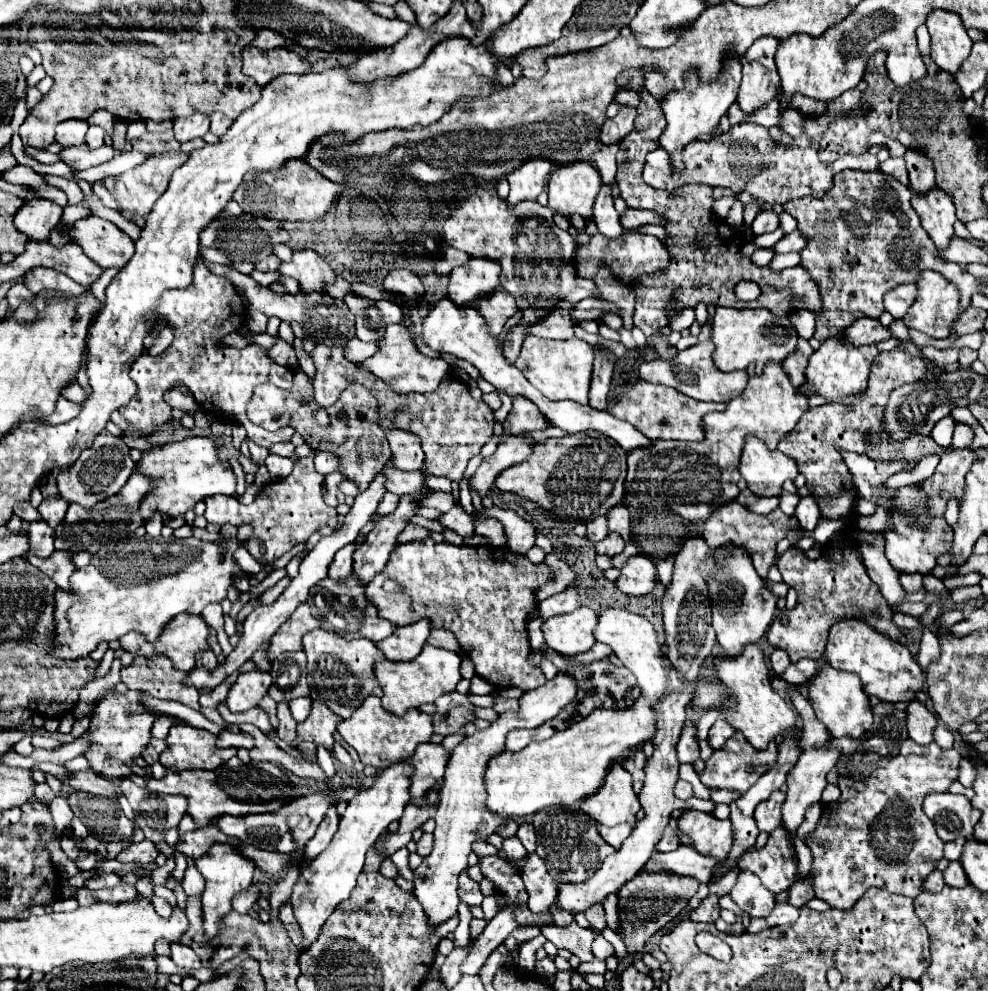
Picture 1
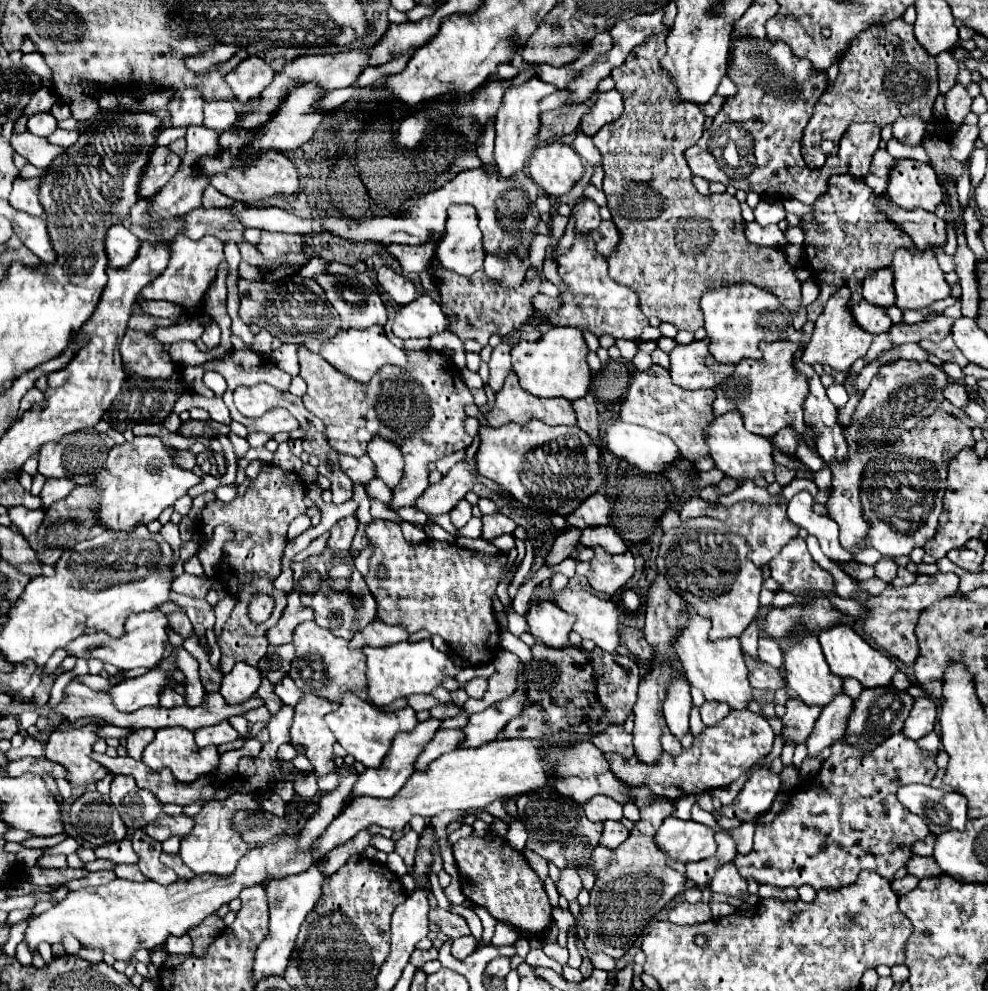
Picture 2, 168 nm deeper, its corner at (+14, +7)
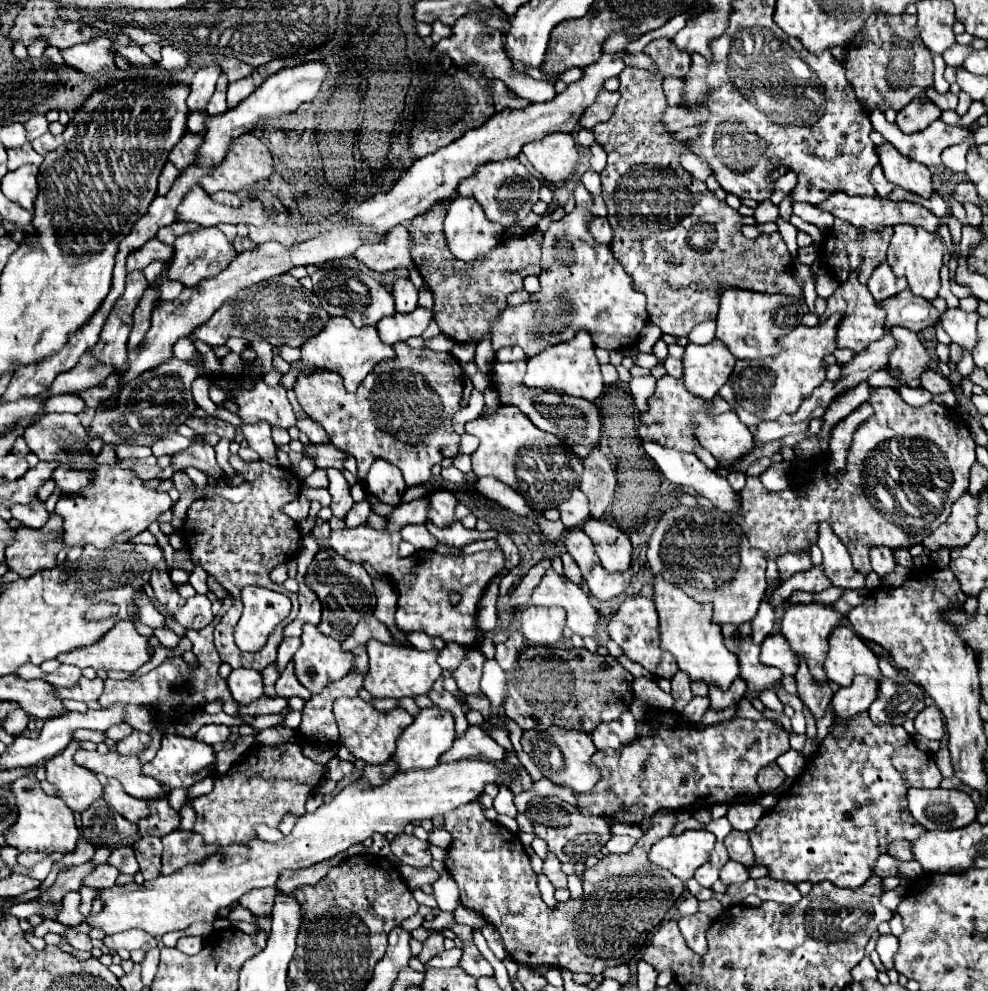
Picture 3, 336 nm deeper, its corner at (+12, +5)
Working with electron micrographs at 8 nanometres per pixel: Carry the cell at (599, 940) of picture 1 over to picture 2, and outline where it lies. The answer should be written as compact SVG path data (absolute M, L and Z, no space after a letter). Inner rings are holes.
M597 952L597 953L588 953L590 961L592 961L592 965L596 967L596 969L604 969L604 971L612 971L614 967L616 967L616 961L612 959L612 957L608 957L606 953Z

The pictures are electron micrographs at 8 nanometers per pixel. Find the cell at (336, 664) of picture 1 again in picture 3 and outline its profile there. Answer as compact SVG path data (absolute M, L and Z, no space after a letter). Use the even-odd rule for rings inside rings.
M304 625L302 631L302 645L294 655L294 665L296 665L296 677L298 681L310 691L310 693L320 693L330 681L342 679L350 669L352 669L352 659L354 655L348 651L342 651L340 641L328 639L318 631L314 625Z

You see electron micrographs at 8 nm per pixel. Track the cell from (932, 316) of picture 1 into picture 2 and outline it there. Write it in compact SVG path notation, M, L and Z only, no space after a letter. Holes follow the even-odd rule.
M898 249L898 253L894 253L894 261L892 261L892 271L894 271L894 289L896 289L896 307L906 311L906 309L926 309L932 303L950 297L952 287L946 283L942 269L938 267L938 261L934 257L932 249L926 249L918 255L912 255L904 249Z

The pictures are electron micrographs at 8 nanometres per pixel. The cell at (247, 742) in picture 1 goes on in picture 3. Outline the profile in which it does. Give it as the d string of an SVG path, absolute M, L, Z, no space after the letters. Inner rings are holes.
M204 725L196 733L196 739L202 743L208 743L208 745L224 743L224 741L228 741L228 737L230 737L230 729L226 725Z

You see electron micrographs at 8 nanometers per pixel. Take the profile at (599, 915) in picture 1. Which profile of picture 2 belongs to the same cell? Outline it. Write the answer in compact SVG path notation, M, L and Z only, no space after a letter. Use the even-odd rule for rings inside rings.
M570 867L566 871L562 869L562 875L560 875L560 881L558 881L556 889L568 901L576 901L578 899L578 893L582 889L582 881L580 881L580 877L578 877L578 873L576 873L574 867Z

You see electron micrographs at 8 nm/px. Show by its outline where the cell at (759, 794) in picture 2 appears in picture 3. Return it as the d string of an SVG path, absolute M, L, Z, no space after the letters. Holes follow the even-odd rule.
M770 763L768 767L764 767L758 775L758 783L760 783L764 793L770 791L770 789L778 789L784 783L784 779L786 779L786 775L776 763Z

